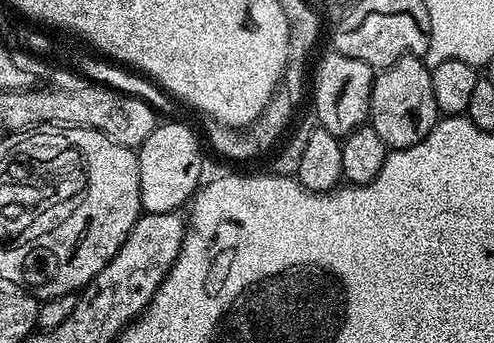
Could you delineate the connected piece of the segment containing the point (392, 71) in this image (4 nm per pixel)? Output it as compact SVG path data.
M404 55L373 78L367 122L391 150L401 151L403 147L418 145L418 141L425 139L434 129L441 115L434 101L432 73L423 58Z

